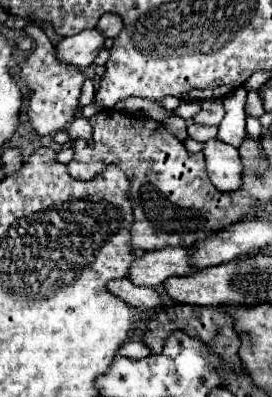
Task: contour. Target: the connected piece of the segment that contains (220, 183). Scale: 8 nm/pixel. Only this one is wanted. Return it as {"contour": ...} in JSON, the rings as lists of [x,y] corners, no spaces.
{"contour":[[[210,139],[204,143],[202,153],[206,157],[208,177],[214,183],[214,187],[222,191],[238,189],[242,177],[242,163],[240,163],[238,149],[226,145],[224,141]]]}

